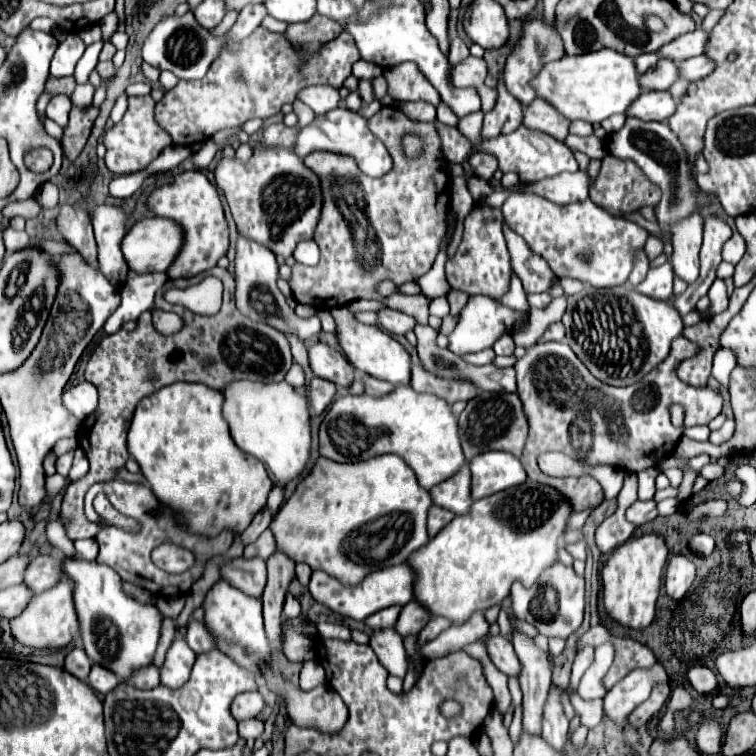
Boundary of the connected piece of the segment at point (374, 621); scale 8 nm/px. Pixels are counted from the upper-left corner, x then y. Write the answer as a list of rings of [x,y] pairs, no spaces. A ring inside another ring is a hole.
[[[389,606],[389,608],[383,608],[375,614],[371,614],[365,622],[369,628],[389,628],[389,626],[397,624],[399,614],[401,614],[401,606]]]

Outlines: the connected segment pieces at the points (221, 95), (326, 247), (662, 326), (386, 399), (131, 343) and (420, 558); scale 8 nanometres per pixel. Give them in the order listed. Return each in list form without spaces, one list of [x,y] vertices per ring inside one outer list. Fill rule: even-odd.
[[[259,26],[247,40],[243,40],[239,44],[229,44],[229,48],[225,48],[225,52],[221,52],[221,56],[213,64],[213,68],[209,68],[209,72],[201,80],[193,80],[193,82],[181,80],[173,90],[169,90],[163,96],[163,100],[157,102],[155,120],[163,130],[167,130],[173,136],[175,144],[193,146],[197,142],[209,140],[217,130],[223,130],[229,126],[241,126],[245,120],[249,120],[253,116],[255,118],[275,116],[277,112],[281,112],[283,104],[293,104],[297,92],[305,86],[329,84],[333,88],[341,88],[343,80],[351,74],[351,66],[359,58],[361,56],[357,52],[357,46],[353,44],[353,38],[349,34],[339,34],[335,40],[325,44],[325,48],[321,48],[321,52],[313,60],[309,60],[307,68],[297,70],[297,64],[299,64],[297,52],[293,52],[293,46],[285,40],[285,36],[267,32],[265,28]]]
[[[383,106],[373,118],[371,128],[377,138],[383,140],[389,154],[393,156],[393,170],[385,174],[383,178],[369,178],[367,174],[361,174],[357,168],[357,162],[351,156],[335,154],[335,152],[311,152],[305,156],[305,164],[313,168],[321,176],[321,188],[325,196],[325,212],[321,214],[321,224],[317,226],[315,242],[321,248],[321,264],[315,268],[309,266],[293,266],[291,276],[291,290],[297,302],[309,304],[317,310],[333,308],[333,306],[345,306],[353,300],[367,298],[375,300],[381,298],[375,292],[375,284],[379,280],[393,280],[395,286],[401,286],[405,282],[411,282],[425,274],[439,254],[439,246],[447,232],[447,214],[451,208],[449,198],[449,186],[439,190],[437,188],[437,174],[447,174],[447,158],[442,152],[441,140],[436,133],[433,122],[415,122],[401,114],[395,106]],[[407,133],[419,134],[424,141],[423,154],[419,158],[407,158],[401,152],[401,136]]]
[[[585,286],[583,292],[567,296],[563,326],[567,330],[565,342],[589,372],[611,386],[629,386],[649,374],[667,356],[671,342],[683,330],[681,316],[669,300],[643,296],[627,286],[605,290]]]
[[[395,386],[393,392],[379,398],[369,394],[337,398],[321,422],[319,452],[335,462],[361,462],[387,452],[399,454],[417,472],[425,490],[451,478],[465,466],[457,418],[447,400],[415,392],[411,386]]]
[[[211,268],[203,274],[197,274],[193,278],[181,278],[181,280],[167,280],[167,284],[157,292],[157,308],[159,310],[171,310],[181,316],[183,328],[171,336],[165,336],[157,332],[151,320],[151,312],[143,312],[137,320],[137,330],[119,330],[111,336],[105,336],[101,344],[93,350],[87,368],[85,378],[87,382],[95,384],[99,388],[101,404],[97,412],[89,418],[89,436],[79,436],[83,442],[85,456],[89,460],[89,472],[77,480],[71,482],[65,490],[63,504],[59,510],[59,518],[63,520],[63,528],[71,540],[77,538],[95,538],[97,532],[103,528],[103,524],[89,522],[83,516],[83,498],[87,490],[95,482],[105,480],[117,480],[117,472],[125,468],[127,460],[131,458],[127,450],[127,432],[131,426],[131,418],[135,414],[135,406],[149,394],[161,390],[163,386],[169,386],[173,382],[201,382],[215,390],[225,390],[235,380],[253,380],[253,382],[281,382],[285,380],[285,374],[291,368],[291,348],[283,332],[277,328],[265,324],[265,322],[253,322],[247,316],[243,316],[235,306],[235,278],[223,270],[223,268]],[[207,276],[217,276],[223,282],[223,306],[213,316],[199,316],[187,310],[185,306],[173,306],[169,304],[163,294],[169,288],[187,288],[197,282],[201,282]]]
[[[533,480],[477,500],[469,516],[455,516],[449,528],[443,528],[429,544],[409,556],[409,564],[413,564],[417,572],[415,600],[425,602],[425,608],[429,608],[433,616],[445,616],[453,624],[463,624],[473,612],[485,612],[491,606],[499,606],[509,596],[515,580],[533,586],[541,574],[557,562],[557,550],[571,514],[573,506],[559,490]]]

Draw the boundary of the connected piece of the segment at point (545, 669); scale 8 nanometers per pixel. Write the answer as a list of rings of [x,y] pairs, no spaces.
[[[513,632],[513,648],[521,660],[521,690],[523,690],[523,730],[541,736],[543,706],[551,686],[551,668],[545,654],[533,644],[529,636]]]

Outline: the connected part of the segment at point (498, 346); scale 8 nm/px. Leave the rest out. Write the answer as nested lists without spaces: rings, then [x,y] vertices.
[[[503,334],[503,336],[493,344],[493,350],[495,350],[495,354],[499,354],[499,356],[511,356],[513,350],[515,350],[515,342],[513,342],[513,338],[511,338],[509,334]]]

